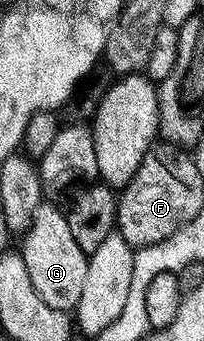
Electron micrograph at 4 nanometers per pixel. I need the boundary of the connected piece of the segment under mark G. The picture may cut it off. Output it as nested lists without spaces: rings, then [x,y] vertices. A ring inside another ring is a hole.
[[[42,203],[35,211],[29,228],[20,238],[19,252],[23,263],[27,263],[27,275],[31,275],[31,283],[35,291],[39,291],[40,297],[51,307],[73,311],[79,303],[79,295],[83,295],[89,259],[75,244],[71,227],[67,227],[65,213],[53,205],[56,204]]]

